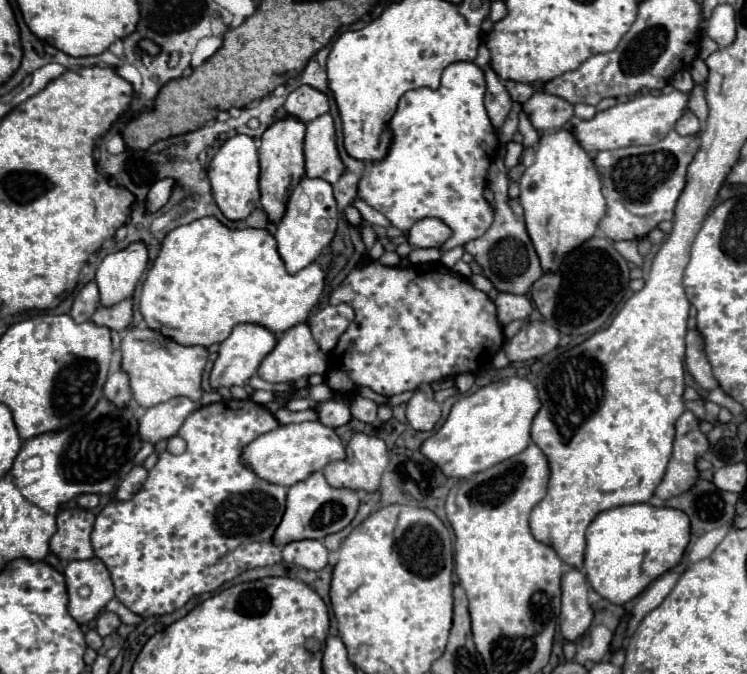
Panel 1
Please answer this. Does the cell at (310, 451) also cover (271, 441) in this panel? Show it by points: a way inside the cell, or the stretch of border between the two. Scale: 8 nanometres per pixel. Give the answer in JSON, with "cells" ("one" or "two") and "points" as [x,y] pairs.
{"cells":"one","points":[[302,453]]}

